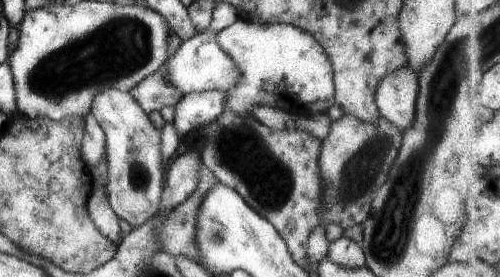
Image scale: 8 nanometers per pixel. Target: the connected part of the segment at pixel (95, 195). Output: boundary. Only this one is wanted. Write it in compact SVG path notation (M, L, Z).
M102 186L91 188L86 202L87 212L99 232L116 246L123 237L118 228L118 217L112 211L103 189Z

